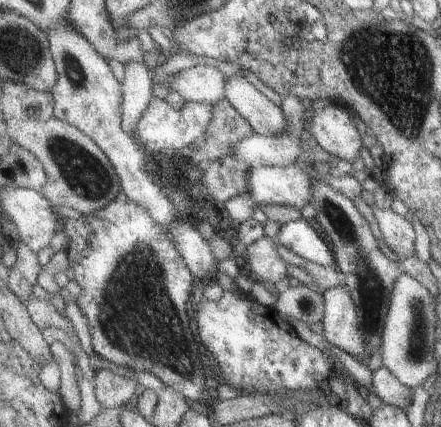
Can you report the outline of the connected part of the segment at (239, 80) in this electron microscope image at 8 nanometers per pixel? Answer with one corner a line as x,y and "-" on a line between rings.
242,75
226,78
225,98
252,124
258,136
286,133
288,127
282,107
277,106

